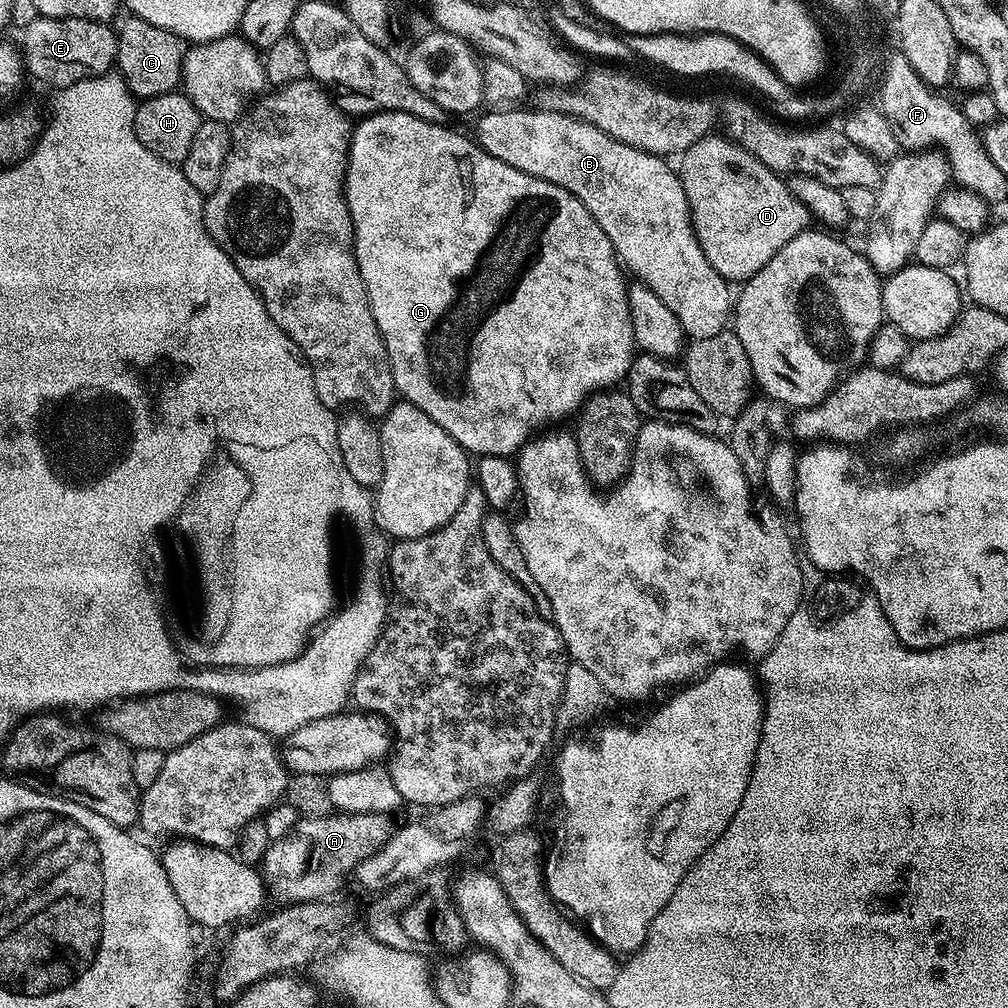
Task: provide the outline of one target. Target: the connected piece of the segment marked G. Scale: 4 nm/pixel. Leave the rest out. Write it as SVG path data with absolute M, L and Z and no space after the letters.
M375 112L353 127L352 145L348 147L348 172L344 175L344 197L354 226L356 261L368 291L374 322L378 322L388 351L397 393L438 422L438 426L457 440L465 452L477 457L511 457L540 430L535 428L572 411L575 413L592 393L611 389L627 377L637 347L631 328L630 306L627 305L630 284L620 273L622 264L610 238L606 238L606 230L598 226L590 210L586 210L574 194L562 190L562 186L514 170L514 166L506 166L506 162L486 154L475 139L467 140L462 133L448 127L405 112Z

